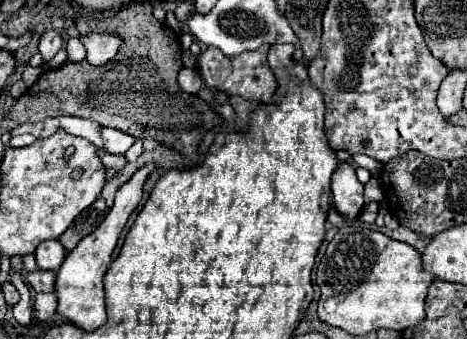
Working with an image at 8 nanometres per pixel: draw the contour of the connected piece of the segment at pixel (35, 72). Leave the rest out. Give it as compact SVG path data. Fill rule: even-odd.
M26 66L24 69L25 70L22 73L22 80L25 82L27 88L30 88L44 72L44 69L41 67Z

